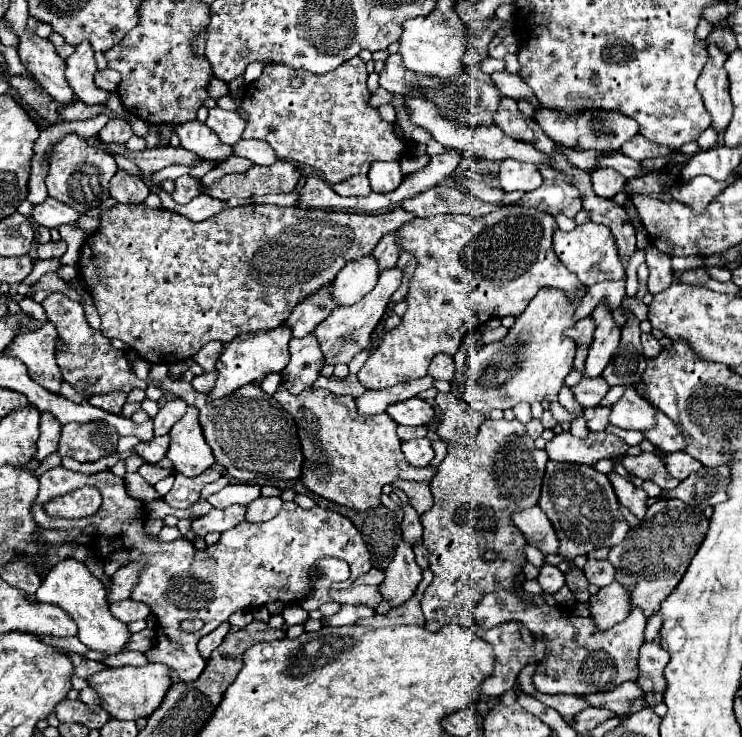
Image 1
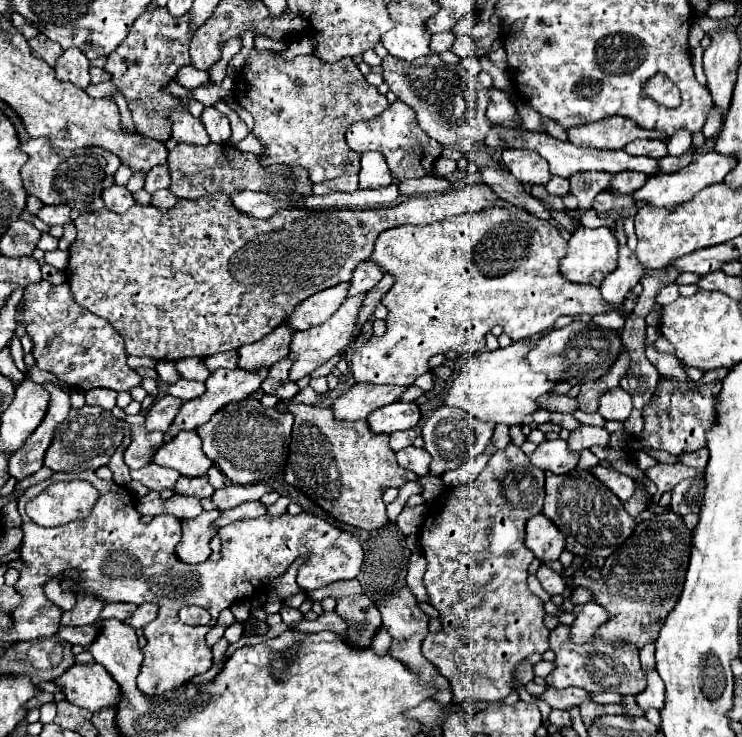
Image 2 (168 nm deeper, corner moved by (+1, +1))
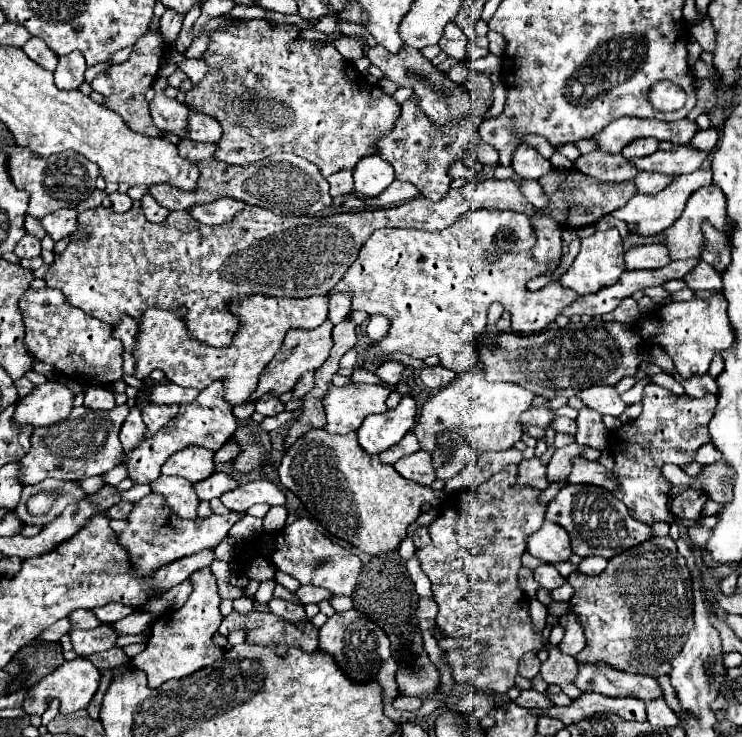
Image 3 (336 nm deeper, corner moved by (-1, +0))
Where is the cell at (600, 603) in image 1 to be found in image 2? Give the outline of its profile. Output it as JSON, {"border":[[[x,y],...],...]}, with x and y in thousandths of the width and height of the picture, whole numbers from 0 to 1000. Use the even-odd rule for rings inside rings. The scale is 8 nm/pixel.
{"border":[[[801,814],[774,822],[774,844],[768,847],[768,868],[776,874],[787,874],[795,871],[803,860],[803,855],[809,852],[809,847],[814,847],[814,841],[819,841],[819,833],[814,830],[814,825],[809,825]]]}

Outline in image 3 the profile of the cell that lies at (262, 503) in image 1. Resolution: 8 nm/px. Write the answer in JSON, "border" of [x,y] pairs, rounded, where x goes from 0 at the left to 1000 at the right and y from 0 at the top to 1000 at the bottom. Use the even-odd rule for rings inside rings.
{"border":[[[202,669],[194,677],[189,677],[186,682],[181,682],[181,691],[173,701],[175,712],[170,720],[164,720],[159,726],[159,734],[173,745],[175,758],[183,767],[183,775],[189,780],[199,780],[229,761],[267,750],[280,742],[291,742],[307,726],[310,715],[321,704],[326,704],[326,696],[318,696],[318,693],[310,693],[305,699],[283,699],[278,704],[267,701],[261,707],[243,704],[243,701],[237,701],[237,696],[224,685],[224,680],[216,672]]]}

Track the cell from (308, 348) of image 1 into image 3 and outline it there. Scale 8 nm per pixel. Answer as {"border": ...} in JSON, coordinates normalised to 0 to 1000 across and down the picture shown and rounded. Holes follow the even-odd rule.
{"border":[[[369,533],[364,539],[353,539],[353,544],[345,544],[345,558],[353,563],[375,563],[383,555],[383,547],[377,544],[377,539],[369,539]]]}

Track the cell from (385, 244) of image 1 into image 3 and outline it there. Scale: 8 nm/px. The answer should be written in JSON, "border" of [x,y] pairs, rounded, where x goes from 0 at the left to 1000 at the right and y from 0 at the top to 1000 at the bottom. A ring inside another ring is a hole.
{"border":[[[453,398],[445,403],[445,425],[442,433],[456,441],[472,425],[472,398]]]}

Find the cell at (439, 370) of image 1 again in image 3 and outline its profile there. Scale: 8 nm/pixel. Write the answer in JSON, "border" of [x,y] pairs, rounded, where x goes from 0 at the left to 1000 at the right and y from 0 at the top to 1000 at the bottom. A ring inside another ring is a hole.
{"border":[[[596,495],[574,498],[574,501],[569,501],[569,506],[566,506],[569,520],[571,520],[574,525],[580,525],[580,528],[593,528],[596,522],[604,522],[612,512],[615,512],[615,506],[606,503],[606,501],[601,501],[601,498],[596,498]]]}

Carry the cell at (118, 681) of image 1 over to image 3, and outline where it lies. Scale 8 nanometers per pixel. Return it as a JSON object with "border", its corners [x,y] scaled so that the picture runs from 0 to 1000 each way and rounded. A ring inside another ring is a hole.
{"border":[[[100,894],[100,897],[86,897],[75,910],[65,913],[59,921],[54,921],[38,940],[38,946],[32,948],[32,965],[38,970],[57,970],[62,965],[62,948],[78,948],[81,951],[81,967],[92,970],[108,962],[119,962],[132,929],[135,929],[137,913],[135,908],[129,908],[119,894]]]}

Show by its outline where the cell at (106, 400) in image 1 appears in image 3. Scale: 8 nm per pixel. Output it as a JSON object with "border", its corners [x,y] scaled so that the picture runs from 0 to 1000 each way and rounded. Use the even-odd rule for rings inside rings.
{"border":[[[119,525],[113,536],[113,550],[121,555],[151,555],[156,550],[154,533],[143,525]]]}

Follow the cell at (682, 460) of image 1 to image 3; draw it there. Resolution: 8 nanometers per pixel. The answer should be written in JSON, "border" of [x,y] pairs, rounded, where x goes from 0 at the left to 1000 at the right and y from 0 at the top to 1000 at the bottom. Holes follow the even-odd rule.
{"border":[[[960,601],[946,604],[946,607],[941,609],[941,615],[938,615],[938,626],[941,626],[943,631],[965,628],[968,623],[970,623],[970,615],[965,615],[965,609],[962,609],[962,604],[960,604]]]}

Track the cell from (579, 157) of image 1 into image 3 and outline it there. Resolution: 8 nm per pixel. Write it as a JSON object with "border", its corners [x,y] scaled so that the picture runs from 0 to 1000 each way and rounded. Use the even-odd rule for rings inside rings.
{"border":[[[930,197],[911,199],[908,205],[884,205],[873,213],[854,213],[852,224],[860,232],[881,232],[892,237],[919,237],[938,232],[949,216],[951,205],[938,205]]]}

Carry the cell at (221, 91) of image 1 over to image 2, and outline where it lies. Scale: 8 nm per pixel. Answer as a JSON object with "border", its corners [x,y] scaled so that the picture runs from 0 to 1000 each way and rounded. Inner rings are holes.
{"border":[[[248,90],[248,92],[243,92],[240,100],[237,100],[237,111],[240,111],[243,117],[253,119],[253,122],[261,122],[261,119],[267,119],[267,117],[275,117],[275,114],[280,114],[280,109],[283,109],[280,98],[267,95],[267,92],[259,92],[259,90]]]}

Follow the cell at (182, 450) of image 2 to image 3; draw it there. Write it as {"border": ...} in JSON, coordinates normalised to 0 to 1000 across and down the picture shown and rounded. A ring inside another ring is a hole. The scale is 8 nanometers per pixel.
{"border":[[[256,604],[256,609],[243,609],[235,620],[224,623],[218,631],[221,645],[240,645],[253,650],[256,655],[272,653],[288,642],[288,615],[283,609],[272,609],[267,604]]]}

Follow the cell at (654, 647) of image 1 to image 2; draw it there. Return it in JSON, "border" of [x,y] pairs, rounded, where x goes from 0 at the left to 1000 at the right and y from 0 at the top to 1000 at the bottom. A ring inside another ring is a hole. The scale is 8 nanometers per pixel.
{"border":[[[881,909],[873,912],[873,934],[863,944],[857,944],[857,953],[863,955],[865,963],[876,963],[876,961],[892,963],[895,961],[895,925],[889,923],[887,912]]]}

